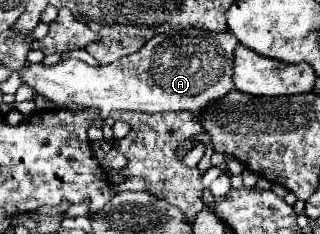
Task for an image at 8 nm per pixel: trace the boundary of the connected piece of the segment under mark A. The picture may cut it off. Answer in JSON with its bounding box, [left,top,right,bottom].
[23,28,239,120]

